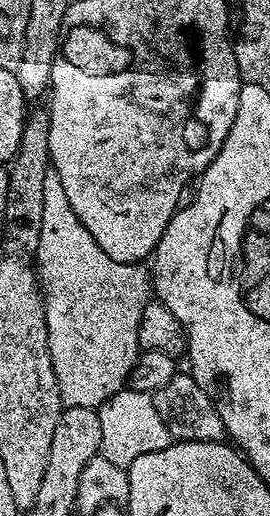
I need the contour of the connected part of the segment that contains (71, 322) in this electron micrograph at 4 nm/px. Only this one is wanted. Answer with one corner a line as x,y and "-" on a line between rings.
49,168
46,172
43,192
46,209
42,212
40,240
34,246
34,262
44,292
50,360
54,364
54,376
58,376
60,401
65,407
98,408
125,389
136,357
142,352
138,344
138,323
142,321
142,308
146,308
153,297
154,287
143,265
119,262
98,248
98,240
94,240
94,236
86,232
86,224
74,216
74,208
70,208
56,170

